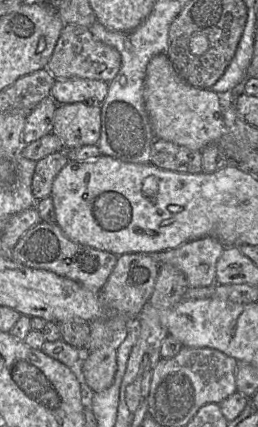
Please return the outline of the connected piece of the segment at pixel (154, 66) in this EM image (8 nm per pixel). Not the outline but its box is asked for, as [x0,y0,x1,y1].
[144,53,226,151]

